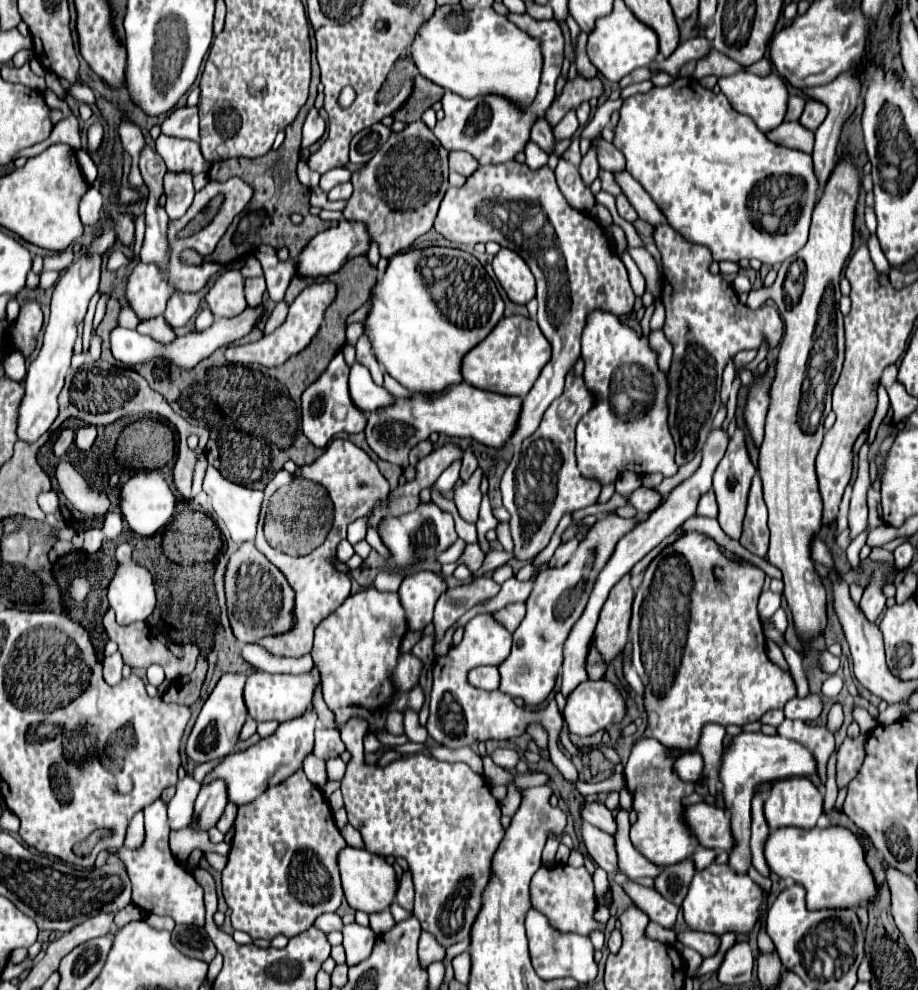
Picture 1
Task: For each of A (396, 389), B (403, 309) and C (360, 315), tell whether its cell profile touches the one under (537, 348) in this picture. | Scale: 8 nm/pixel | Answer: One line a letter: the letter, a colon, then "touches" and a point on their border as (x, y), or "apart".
A: apart
B: touches (474, 346)
C: apart

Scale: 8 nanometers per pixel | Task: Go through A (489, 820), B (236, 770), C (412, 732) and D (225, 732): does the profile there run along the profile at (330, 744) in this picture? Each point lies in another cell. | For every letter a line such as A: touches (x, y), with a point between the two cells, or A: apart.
A: touches (341, 739)
B: touches (314, 740)
C: apart
D: apart

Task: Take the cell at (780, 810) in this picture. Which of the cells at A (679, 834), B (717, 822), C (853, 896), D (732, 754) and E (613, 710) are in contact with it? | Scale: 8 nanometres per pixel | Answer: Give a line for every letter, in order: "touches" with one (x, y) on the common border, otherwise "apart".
A: apart
B: apart
C: touches (795, 826)
D: touches (788, 777)
E: apart

